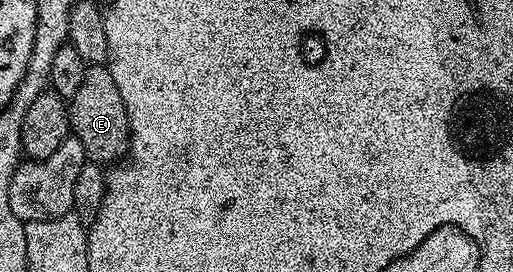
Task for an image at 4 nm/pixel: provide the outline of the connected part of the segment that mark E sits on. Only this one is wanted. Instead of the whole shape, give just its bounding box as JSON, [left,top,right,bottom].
[67,65,129,164]

